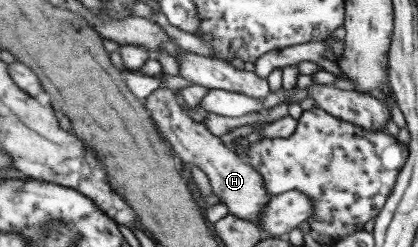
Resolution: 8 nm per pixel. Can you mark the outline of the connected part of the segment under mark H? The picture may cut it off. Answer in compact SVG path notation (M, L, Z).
M160 87L144 98L143 104L150 111L161 137L173 148L183 164L198 166L209 178L212 190L220 203L226 204L229 214L248 220L254 224L260 222L260 216L270 202L273 194L266 189L264 179L258 170L252 168L240 155L234 153L228 140L213 136L204 123L194 121L187 112L178 105L172 89Z

